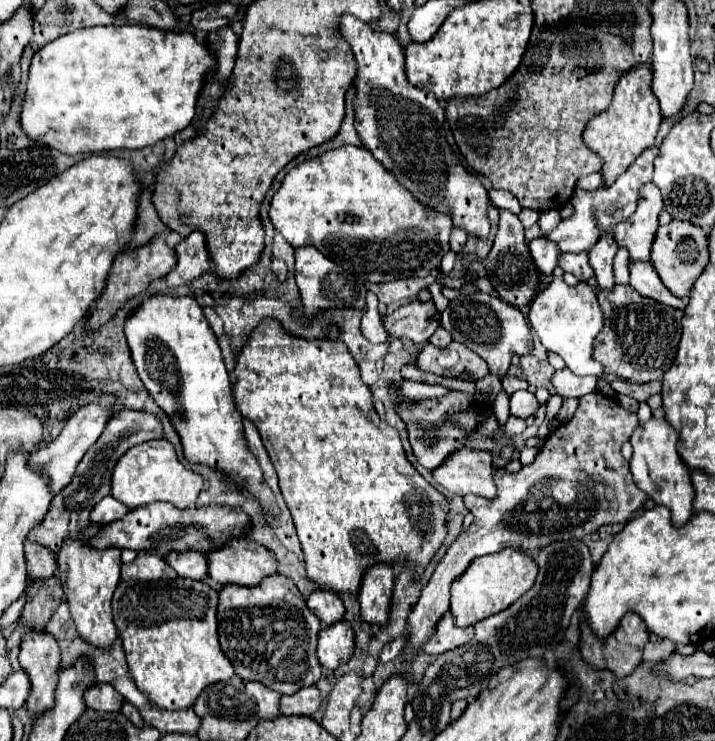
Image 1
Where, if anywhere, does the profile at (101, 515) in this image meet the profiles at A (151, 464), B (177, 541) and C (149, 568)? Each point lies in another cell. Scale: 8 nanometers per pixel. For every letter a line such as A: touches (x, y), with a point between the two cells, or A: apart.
A: touches (119, 501)
B: touches (115, 520)
C: apart

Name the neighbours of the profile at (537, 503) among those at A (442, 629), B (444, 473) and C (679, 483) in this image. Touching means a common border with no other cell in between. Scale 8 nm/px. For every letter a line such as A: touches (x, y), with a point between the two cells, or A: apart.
A: touches (434, 629)
B: touches (482, 495)
C: touches (635, 482)

